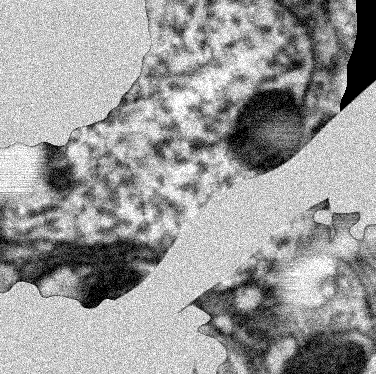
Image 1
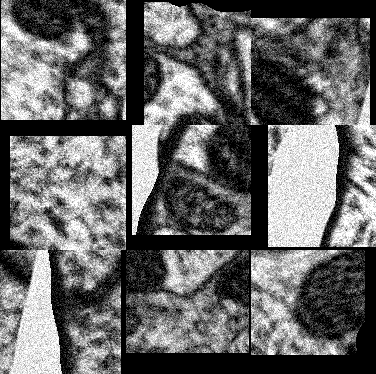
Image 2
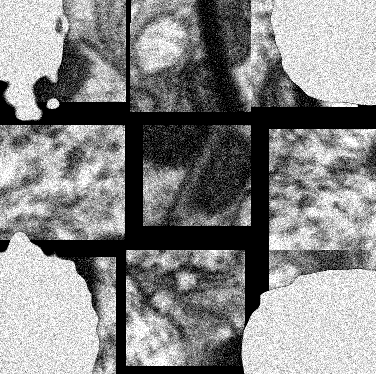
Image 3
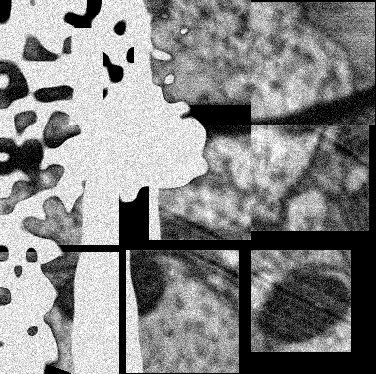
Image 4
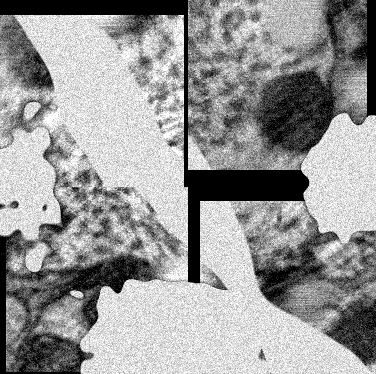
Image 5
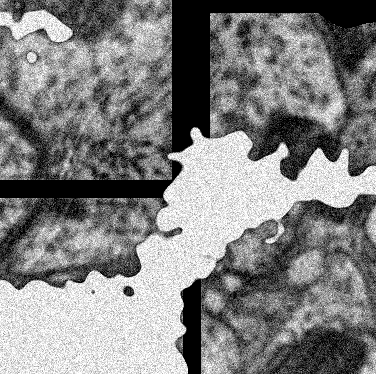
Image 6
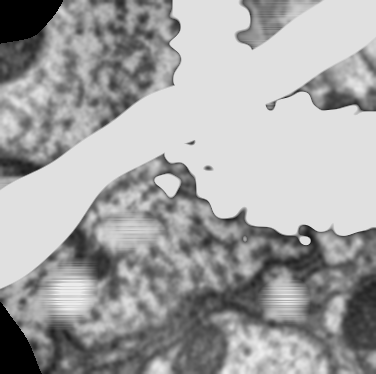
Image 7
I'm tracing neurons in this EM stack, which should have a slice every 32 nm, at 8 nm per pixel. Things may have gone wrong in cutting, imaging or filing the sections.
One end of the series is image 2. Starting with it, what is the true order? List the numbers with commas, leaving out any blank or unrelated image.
2, 6, 3, 5, 1, 7, 4

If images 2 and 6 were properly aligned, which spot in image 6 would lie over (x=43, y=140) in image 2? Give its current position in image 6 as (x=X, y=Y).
(x=114, y=84)

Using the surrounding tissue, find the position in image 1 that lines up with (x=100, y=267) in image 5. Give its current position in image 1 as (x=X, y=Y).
(x=100, y=247)

